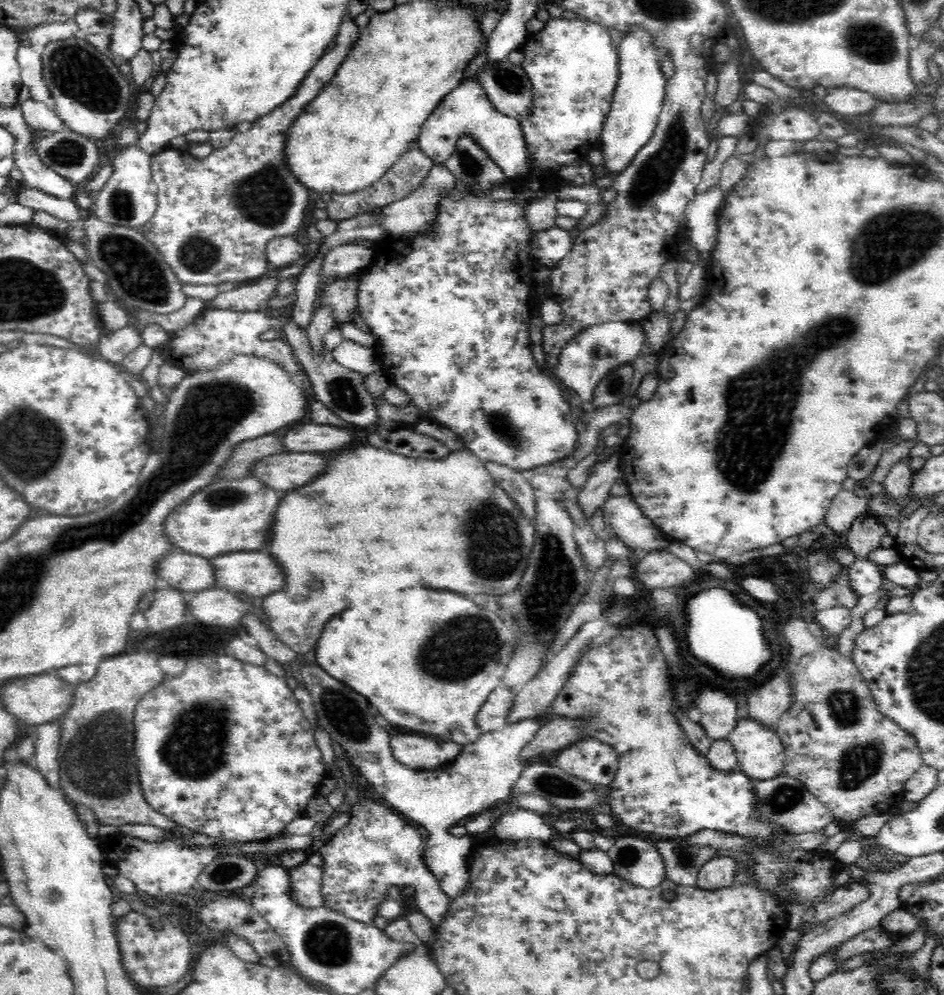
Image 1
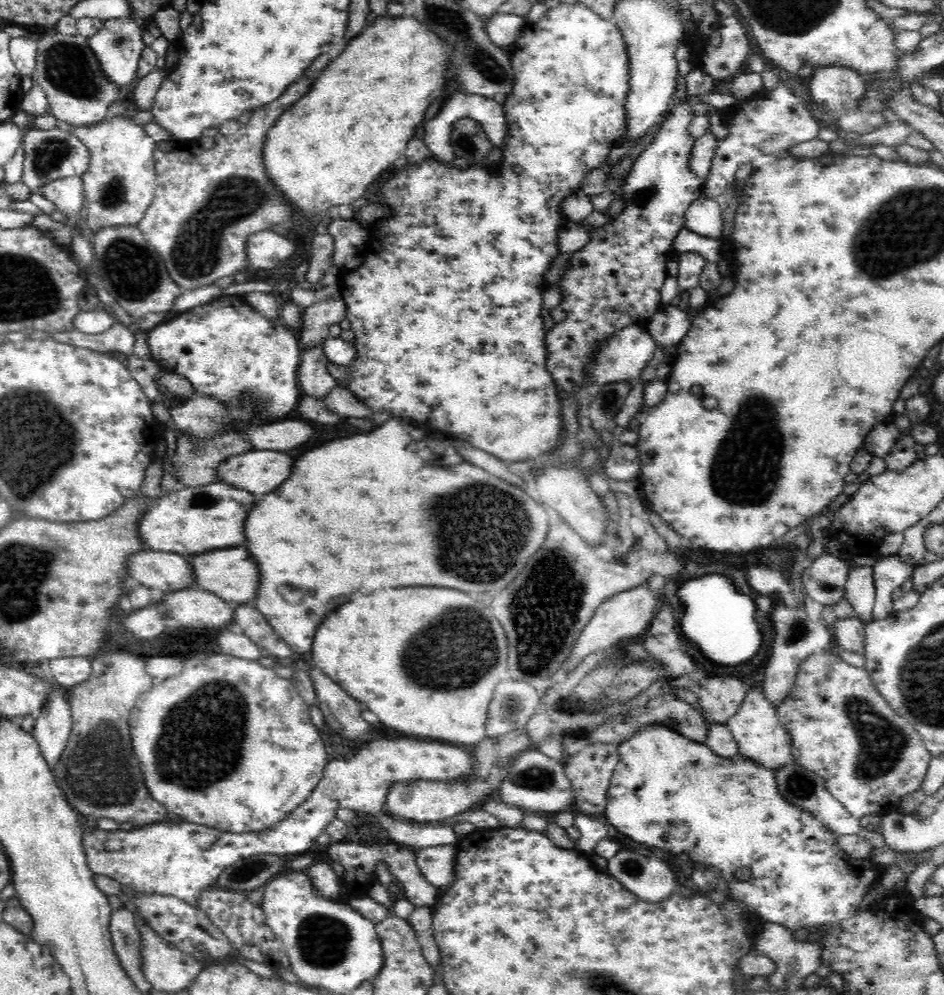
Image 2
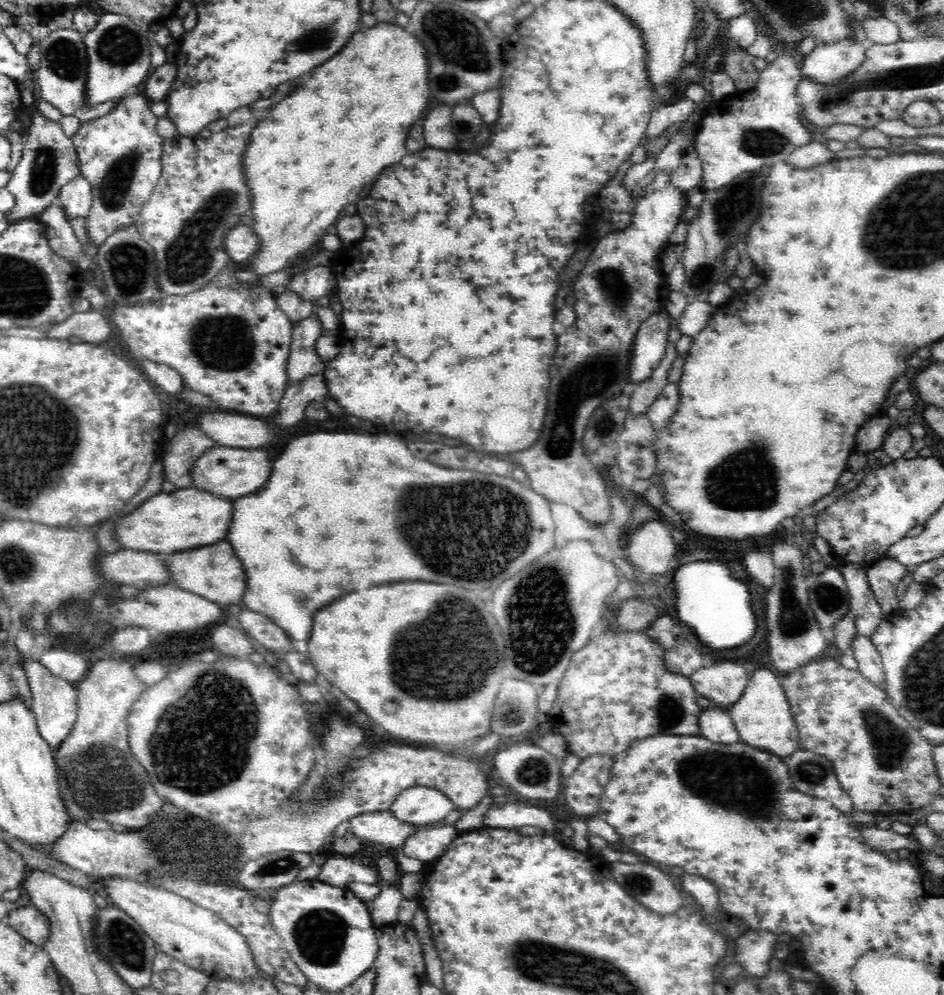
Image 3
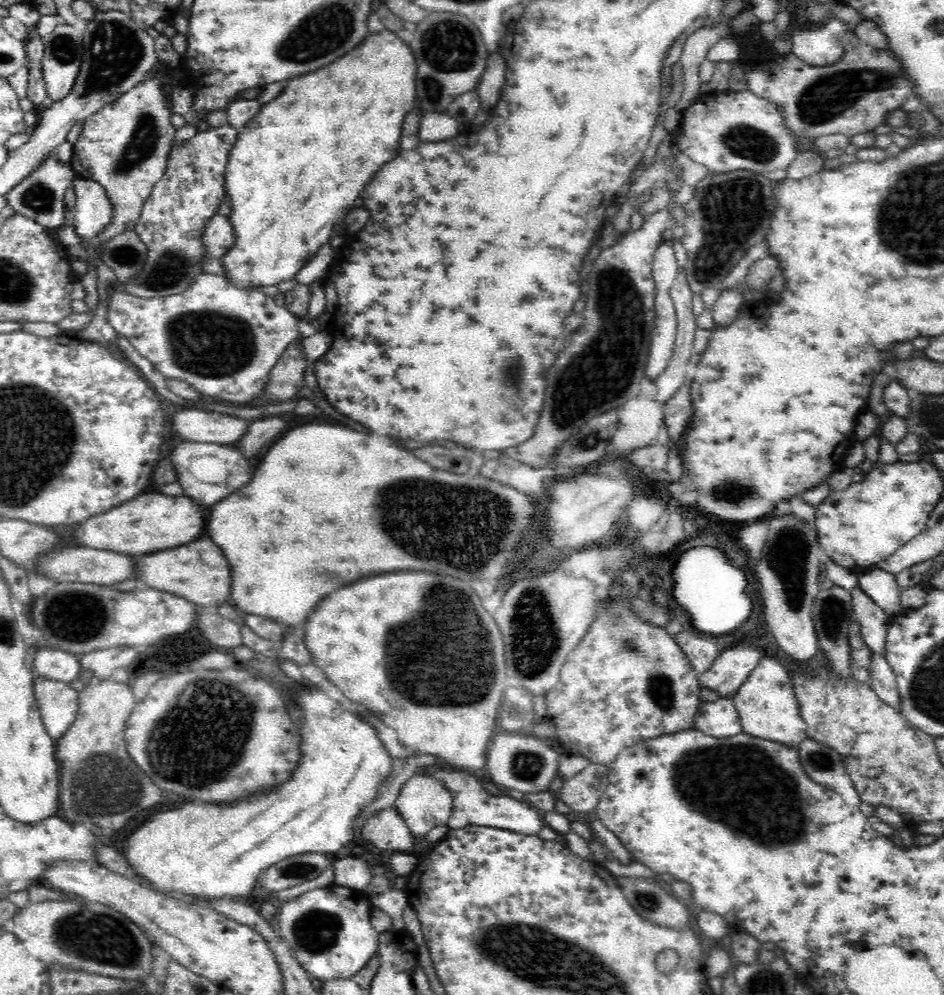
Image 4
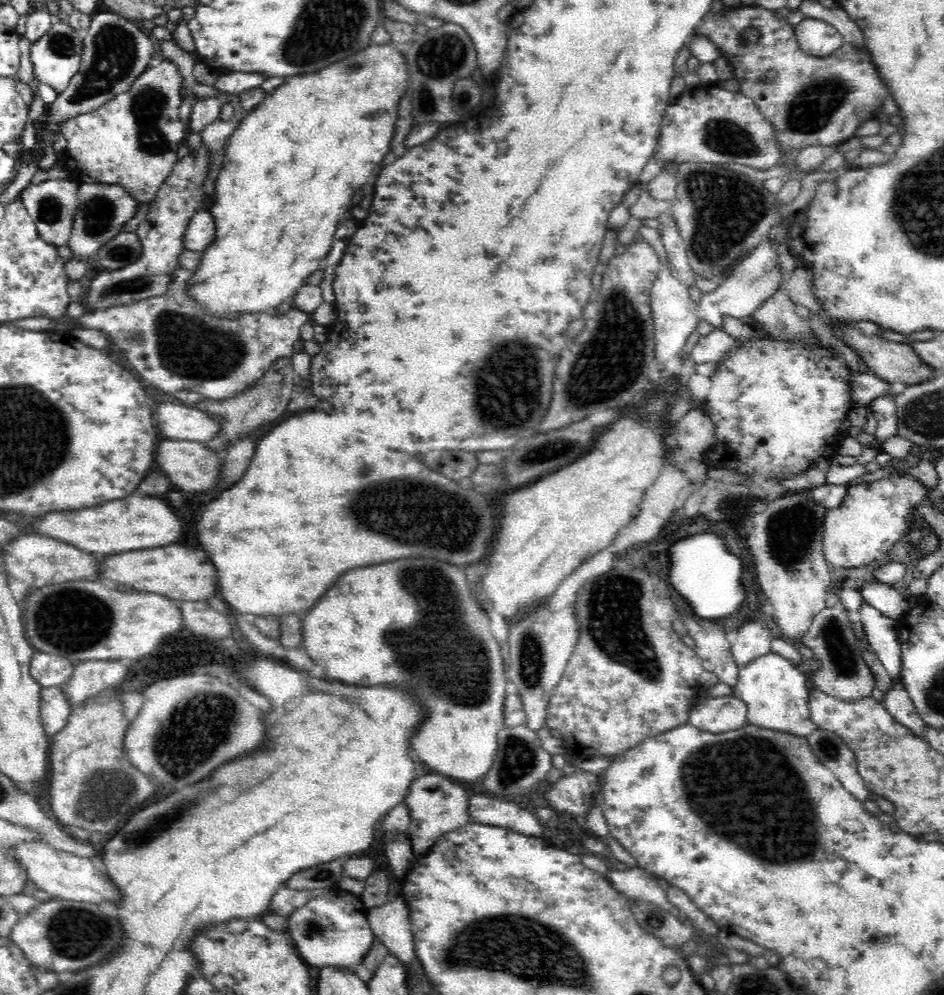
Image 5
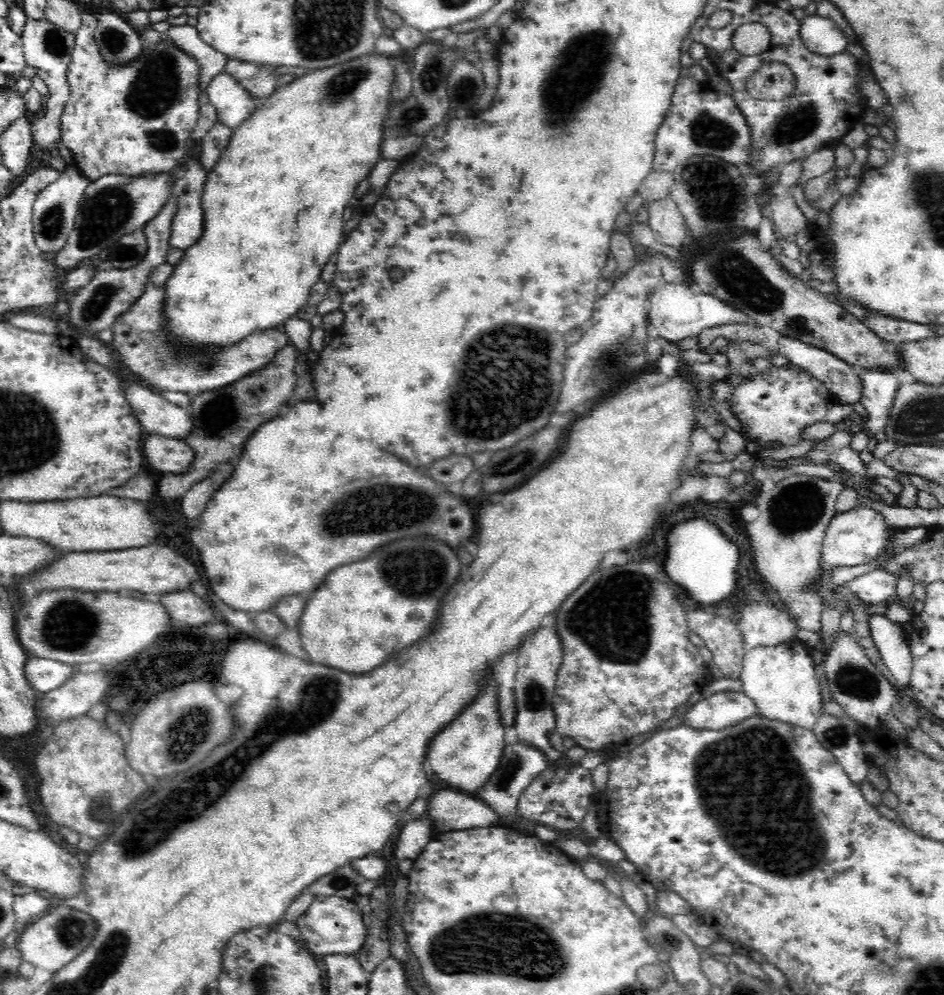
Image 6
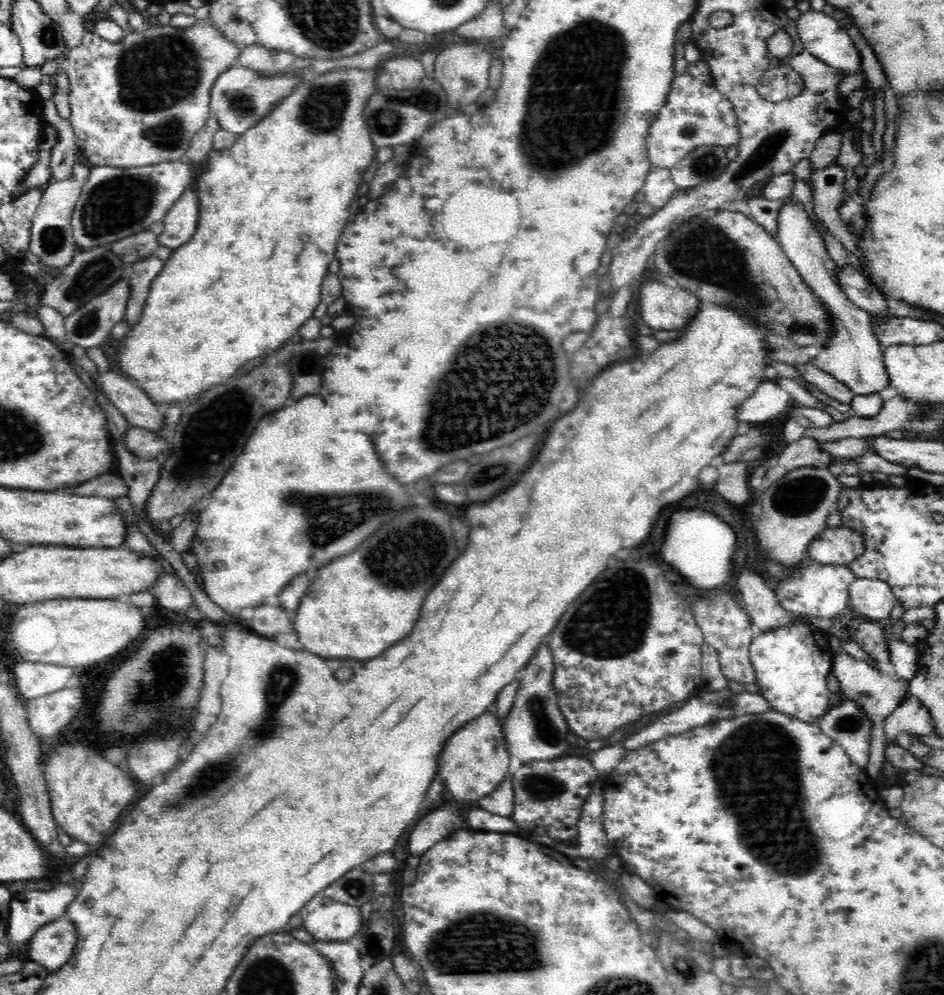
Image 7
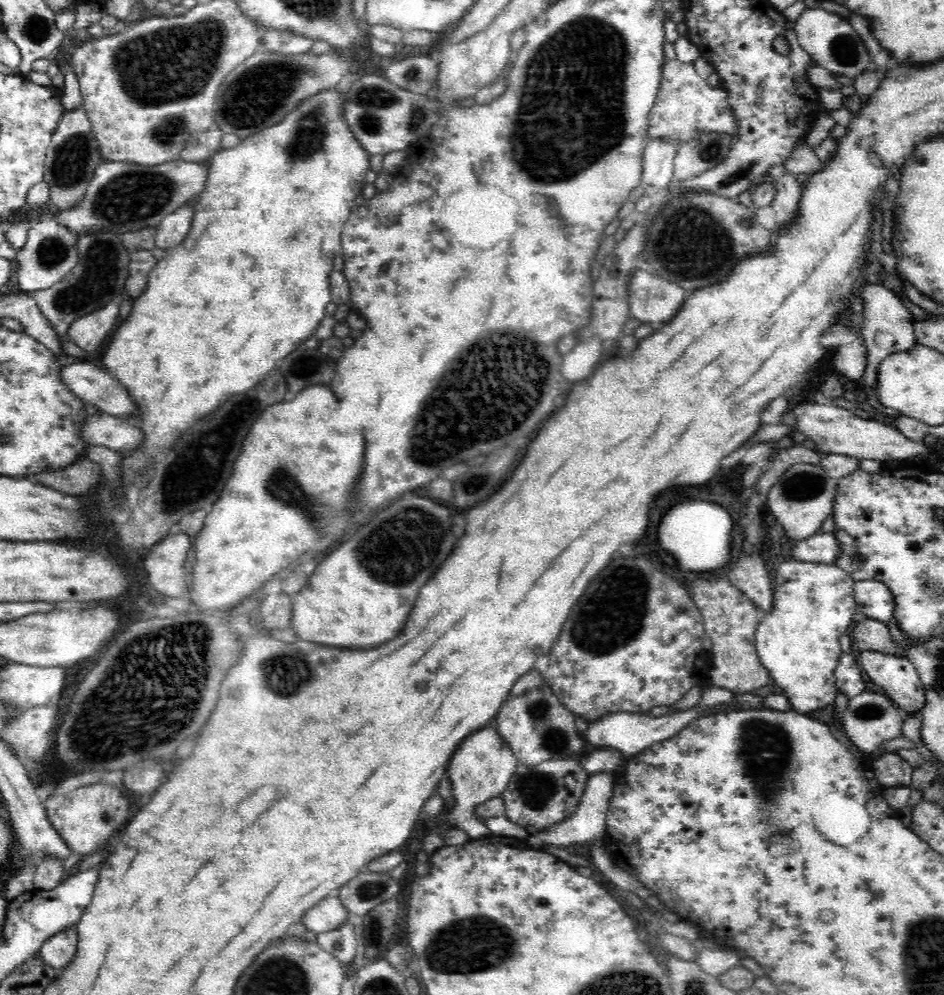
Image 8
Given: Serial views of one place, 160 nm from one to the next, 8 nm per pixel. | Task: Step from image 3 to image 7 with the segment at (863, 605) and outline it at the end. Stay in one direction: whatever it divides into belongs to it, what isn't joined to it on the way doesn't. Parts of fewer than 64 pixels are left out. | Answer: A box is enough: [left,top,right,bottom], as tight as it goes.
[887,638,920,682]

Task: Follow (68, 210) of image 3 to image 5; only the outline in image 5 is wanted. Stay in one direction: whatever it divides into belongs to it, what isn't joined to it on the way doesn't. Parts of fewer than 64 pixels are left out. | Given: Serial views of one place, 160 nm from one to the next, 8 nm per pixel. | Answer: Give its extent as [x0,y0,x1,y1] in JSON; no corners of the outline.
[57,183,138,280]

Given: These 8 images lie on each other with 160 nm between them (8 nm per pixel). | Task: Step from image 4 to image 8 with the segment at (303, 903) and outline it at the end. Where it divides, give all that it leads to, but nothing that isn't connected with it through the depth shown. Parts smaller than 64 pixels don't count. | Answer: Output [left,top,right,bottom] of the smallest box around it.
[301,893,352,935]

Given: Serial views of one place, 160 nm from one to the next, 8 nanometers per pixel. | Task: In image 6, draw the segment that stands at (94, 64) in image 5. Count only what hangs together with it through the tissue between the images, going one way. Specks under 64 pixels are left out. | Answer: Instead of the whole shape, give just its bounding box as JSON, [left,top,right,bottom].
[92,12,145,65]

